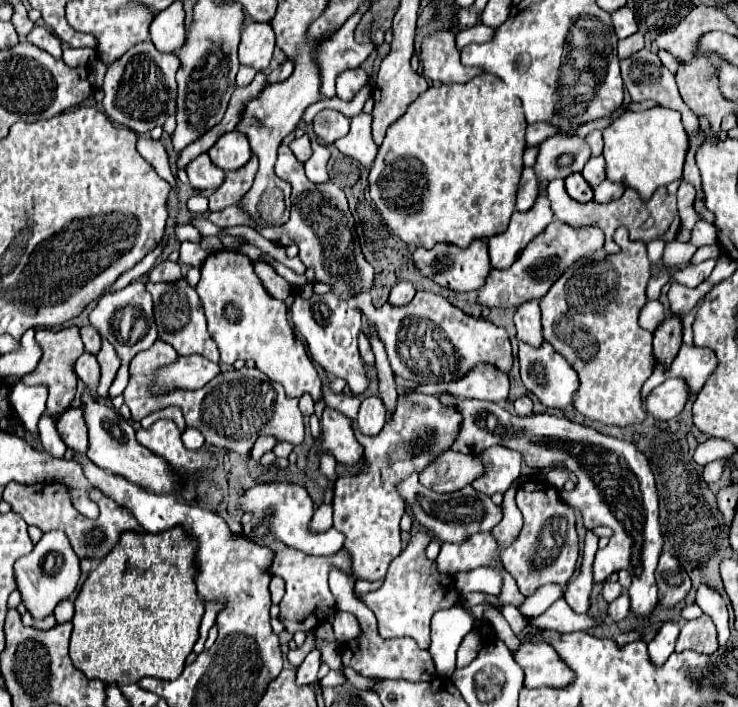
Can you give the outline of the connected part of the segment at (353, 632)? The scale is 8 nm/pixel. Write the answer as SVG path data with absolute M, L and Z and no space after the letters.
M338 611L333 618L333 631L335 636L339 636L339 640L349 640L349 638L357 638L361 628L357 624L357 618L347 612Z

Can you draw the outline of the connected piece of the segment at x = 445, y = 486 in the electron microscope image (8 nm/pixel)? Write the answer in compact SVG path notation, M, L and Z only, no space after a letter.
M447 450L427 466L419 482L435 492L455 492L471 484L473 478L481 478L481 472L485 472L481 458Z

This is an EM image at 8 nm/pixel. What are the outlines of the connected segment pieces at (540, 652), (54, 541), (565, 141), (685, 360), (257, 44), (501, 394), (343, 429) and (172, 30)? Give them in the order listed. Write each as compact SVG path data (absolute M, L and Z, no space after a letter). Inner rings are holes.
M521 640L515 662L525 670L525 688L567 686L573 680L573 670L545 642Z
M47 532L43 538L35 544L31 554L21 556L15 562L15 582L17 590L21 594L21 600L27 608L27 612L35 618L41 620L45 616L51 616L55 606L63 600L67 600L79 582L81 568L79 568L79 558L73 554L73 548L67 542L67 536L63 532Z
M555 134L547 138L539 146L539 156L535 164L535 174L539 180L553 180L553 178L567 178L569 174L581 172L585 162L591 158L591 148L583 138L577 136L563 136ZM563 154L571 154L575 160L571 166L561 166L559 158Z
M681 344L679 354L673 360L667 376L685 378L689 382L691 394L695 396L695 394L701 392L701 388L705 386L707 378L713 374L715 366L717 366L717 358L715 358L713 350Z
M253 22L245 26L239 44L239 60L243 66L265 70L273 58L273 50L275 50L275 34L271 24Z
M483 362L477 364L475 370L469 370L465 378L455 382L437 382L413 388L423 394L453 394L457 398L475 398L475 400L489 400L489 402L505 402L509 392L509 378L505 372L497 370L493 364Z
M325 408L323 412L321 440L319 456L331 452L339 464L355 464L363 458L363 446L355 440L351 420L333 408Z
M173 2L151 22L151 40L159 52L175 52L185 44L185 12L181 2Z

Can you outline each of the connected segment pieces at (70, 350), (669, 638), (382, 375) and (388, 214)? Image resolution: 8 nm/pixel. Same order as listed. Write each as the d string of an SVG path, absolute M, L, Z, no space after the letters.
M73 326L73 328L65 328L65 330L59 330L59 332L51 332L51 330L37 330L37 342L41 344L43 348L43 358L39 360L37 368L27 374L23 378L23 384L27 386L33 386L33 384L41 384L41 382L47 382L47 388L49 388L49 400L47 400L47 414L61 414L65 412L69 406L71 406L71 400L75 398L75 388L77 388L77 378L73 374L73 364L75 360L83 354L83 342L79 338L79 330Z
M667 620L663 622L661 630L657 632L657 636L649 642L649 654L651 654L651 662L661 666L665 662L665 658L669 658L675 652L675 642L679 636L679 622Z
M371 330L369 332L369 342L371 348L375 352L375 360L377 360L377 378L379 378L379 396L387 408L389 414L393 414L395 404L397 404L397 392L395 392L395 374L389 366L387 354L385 354L385 344L377 338L377 332Z
M481 74L475 76L473 80L465 82L465 84L443 84L443 86L431 86L427 88L427 92L423 92L409 108L407 114L401 116L395 124L389 126L387 136L383 140L383 144L379 146L379 154L371 166L371 174L369 174L369 188L371 188L371 198L373 204L377 206L377 210L381 212L381 216L385 218L387 226L407 244L407 246L415 246L415 248L433 248L439 242L445 244L455 244L459 248L467 248L473 240L487 240L495 234L501 234L507 230L509 226L509 218L515 212L515 200L517 200L517 190L519 190L519 180L521 180L521 172L523 172L523 152L525 152L525 114L521 108L521 100L509 92L509 88L505 86L505 82L501 82L501 78L493 76L493 74Z

